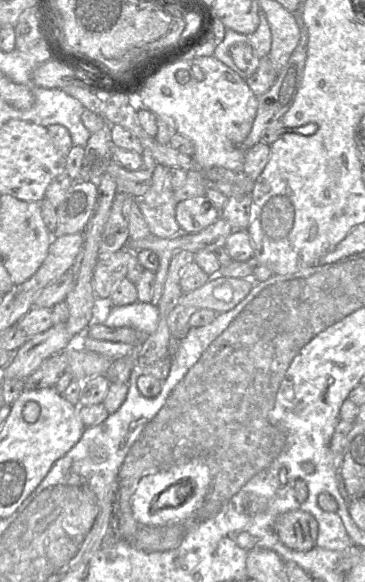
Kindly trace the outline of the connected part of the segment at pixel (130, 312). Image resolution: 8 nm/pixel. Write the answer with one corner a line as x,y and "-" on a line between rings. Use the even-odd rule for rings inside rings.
139,300
129,305
112,306
104,325
110,328
130,327
148,337
159,325
159,310
156,305

